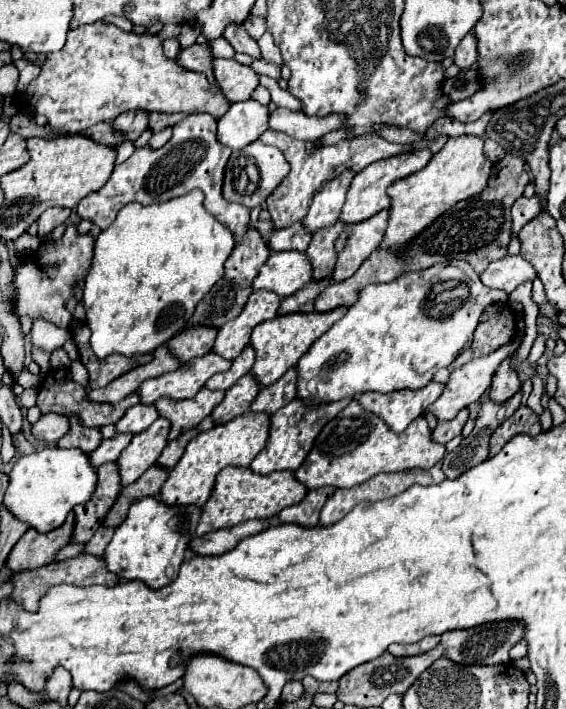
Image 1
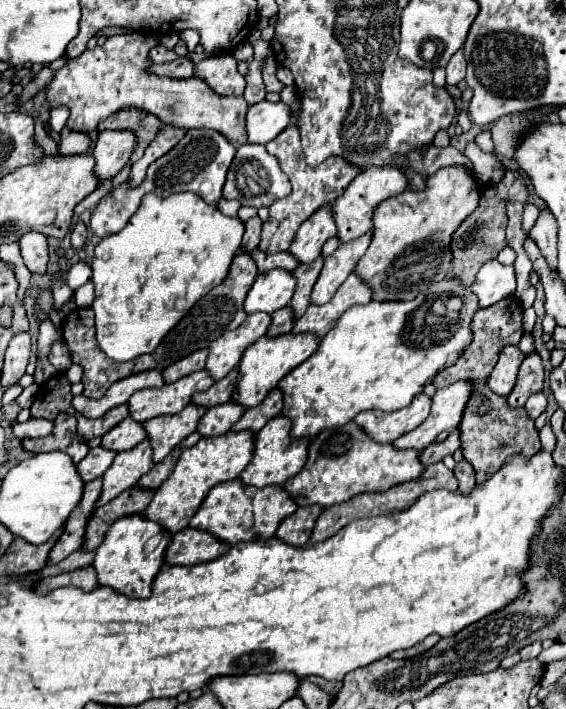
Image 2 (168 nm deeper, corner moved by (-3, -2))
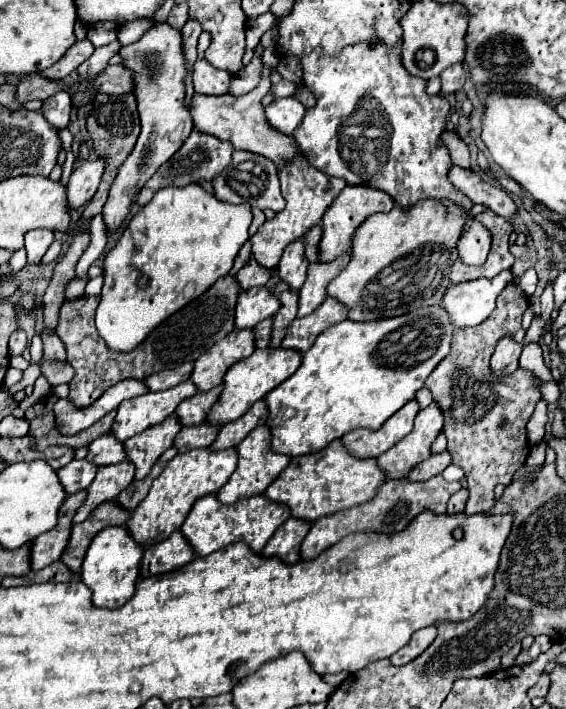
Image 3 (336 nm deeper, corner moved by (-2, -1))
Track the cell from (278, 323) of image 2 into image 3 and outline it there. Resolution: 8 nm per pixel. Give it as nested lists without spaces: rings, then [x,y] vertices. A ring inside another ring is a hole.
[[[265,319],[255,327],[255,339],[257,339],[257,349],[265,349],[271,343],[271,331],[273,331],[273,319]]]

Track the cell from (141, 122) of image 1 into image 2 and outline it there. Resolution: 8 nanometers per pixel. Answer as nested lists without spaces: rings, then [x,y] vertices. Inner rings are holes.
[[[100,132],[98,142],[94,146],[94,160],[96,160],[96,178],[98,182],[106,182],[114,178],[124,164],[128,162],[134,148],[134,136],[130,132]]]

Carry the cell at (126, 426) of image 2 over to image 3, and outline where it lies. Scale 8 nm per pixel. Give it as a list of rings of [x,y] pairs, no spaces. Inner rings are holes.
[[[111,433],[95,439],[89,445],[89,453],[87,453],[87,461],[95,463],[95,465],[111,465],[111,463],[119,463],[125,459],[125,451],[123,451],[123,443],[119,439],[115,439]]]

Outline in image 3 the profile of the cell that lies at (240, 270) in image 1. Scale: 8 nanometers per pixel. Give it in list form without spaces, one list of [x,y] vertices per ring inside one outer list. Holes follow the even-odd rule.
[[[225,275],[217,279],[213,287],[209,287],[201,297],[187,303],[181,311],[173,313],[139,347],[129,353],[115,353],[107,349],[107,345],[99,337],[93,321],[99,297],[83,295],[79,299],[67,299],[59,309],[57,335],[65,343],[67,361],[75,369],[75,377],[69,383],[69,399],[75,403],[75,407],[87,407],[117,381],[147,379],[155,371],[171,369],[183,361],[195,361],[199,355],[203,355],[209,347],[213,347],[219,339],[235,329],[235,303],[239,293],[241,291],[239,283],[235,283],[235,275]]]

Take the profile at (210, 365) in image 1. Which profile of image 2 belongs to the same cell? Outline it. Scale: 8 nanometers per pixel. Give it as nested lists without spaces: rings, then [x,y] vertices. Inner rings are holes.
[[[200,370],[174,384],[164,384],[162,388],[134,392],[134,396],[128,400],[128,416],[134,422],[144,424],[146,420],[156,416],[178,414],[184,406],[188,406],[194,392],[208,390],[212,384],[214,380],[206,374],[206,370]]]

